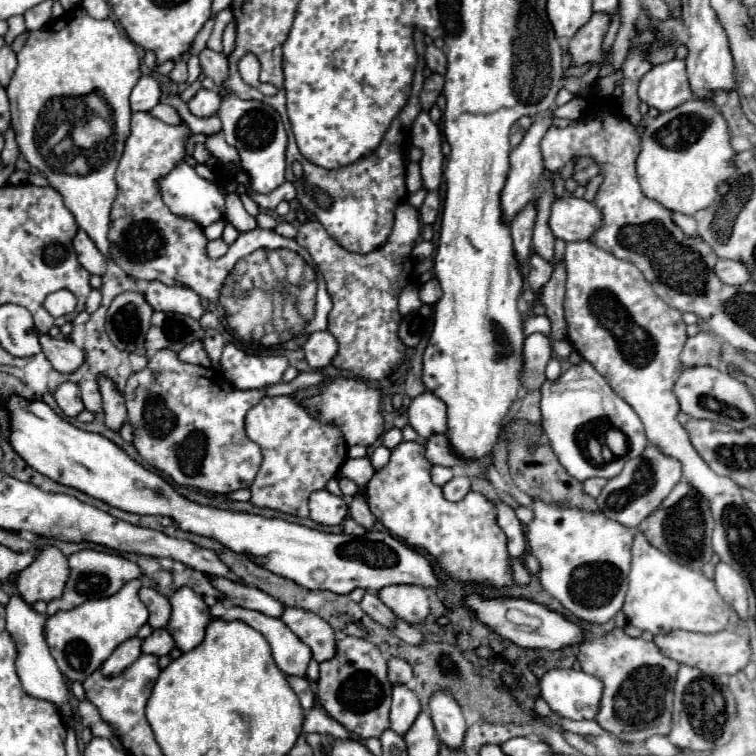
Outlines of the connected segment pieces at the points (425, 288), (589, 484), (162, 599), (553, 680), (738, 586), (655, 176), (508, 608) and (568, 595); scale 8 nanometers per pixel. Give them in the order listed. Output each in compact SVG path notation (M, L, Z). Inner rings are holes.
M436 278L428 280L426 284L422 284L422 288L420 288L420 300L424 304L436 304L440 296L442 296L442 288L440 288Z
M590 478L590 480L586 480L586 482L582 484L582 488L584 488L586 494L590 494L592 498L598 498L598 494L600 494L600 490L602 490L604 484L606 484L604 478Z
M142 588L140 590L140 600L146 604L146 608L150 610L150 618L148 624L156 630L156 628L164 628L170 620L170 600L166 596L162 596L160 592L156 592L154 588Z
M548 670L540 680L548 706L570 720L594 720L600 710L602 682L582 670Z
M718 564L716 566L716 588L722 594L722 598L736 610L736 614L746 620L748 614L748 596L746 596L746 588L742 582L742 576L728 564Z
M692 98L682 106L650 120L642 134L642 152L636 160L642 192L672 212L694 216L718 198L718 186L734 174L736 150L730 144L728 124L712 98Z
M476 594L466 598L466 608L476 612L478 620L496 630L502 638L522 646L522 648L536 648L536 650L560 650L564 646L574 646L584 640L584 630L576 624L566 620L562 614L552 612L544 608L542 604L530 602L530 600L514 600L514 598L496 598L496 600L484 600Z
M534 500L532 508L536 518L526 528L526 540L530 552L542 564L538 574L542 588L580 622L604 624L612 620L628 590L634 530L606 518L602 512L560 508L542 500Z

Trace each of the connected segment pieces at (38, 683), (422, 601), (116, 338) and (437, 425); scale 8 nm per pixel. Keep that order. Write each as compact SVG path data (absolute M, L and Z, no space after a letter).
M20 596L10 598L10 602L6 606L6 630L16 642L16 652L18 652L16 654L16 672L18 672L18 678L20 678L20 684L22 684L24 692L30 694L32 698L52 702L54 706L58 706L58 710L64 716L72 718L70 692L68 692L68 686L64 682L64 676L58 670L58 664L54 662L54 658L48 650L48 644L44 640L44 634L42 634L44 622L46 622L46 616L34 612L32 606L26 604Z
M416 584L386 586L378 590L378 598L382 598L382 602L386 602L386 606L390 606L398 618L410 624L422 622L430 612L426 588Z
M122 292L112 300L106 312L106 334L118 350L144 354L152 314L152 306L140 292Z
M424 392L412 400L408 408L410 426L422 436L430 438L434 434L446 432L446 404L432 392Z

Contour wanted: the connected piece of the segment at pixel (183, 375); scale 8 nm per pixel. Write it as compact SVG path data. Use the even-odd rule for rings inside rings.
M158 350L148 360L148 366L142 372L130 376L124 398L128 408L128 420L134 428L132 444L150 466L168 474L180 486L194 486L220 494L250 488L262 464L262 452L260 446L246 436L244 416L254 404L264 398L262 390L236 390L224 376L220 376L218 370L186 364L178 360L176 352ZM166 396L176 396L178 402L170 404L170 400L164 400Z

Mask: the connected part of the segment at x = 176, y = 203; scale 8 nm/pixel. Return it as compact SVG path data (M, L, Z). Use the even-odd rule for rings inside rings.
M178 164L168 176L160 180L160 192L166 206L176 214L198 222L202 228L210 226L212 222L224 216L224 196L220 194L218 182L208 182L196 174L196 170L188 164Z

